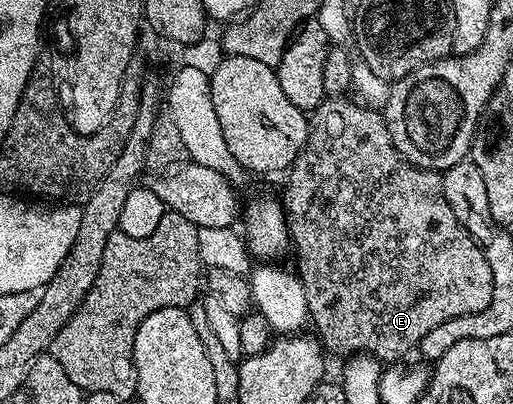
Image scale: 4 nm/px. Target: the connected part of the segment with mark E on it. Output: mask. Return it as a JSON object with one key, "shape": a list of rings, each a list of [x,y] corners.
{"shape":[[[342,96],[339,98],[326,97],[324,101],[317,106],[317,109],[312,111],[310,117],[310,127],[307,144],[300,150],[299,156],[293,161],[292,165],[287,171],[287,188],[285,190],[285,198],[283,197],[283,205],[287,215],[287,221],[289,224],[289,239],[291,241],[292,253],[297,253],[297,267],[295,267],[296,273],[299,275],[302,286],[306,290],[307,304],[309,305],[309,317],[311,319],[311,326],[315,331],[316,337],[319,339],[322,347],[326,351],[329,350],[333,354],[345,354],[344,356],[352,356],[355,354],[367,354],[371,358],[376,358],[385,364],[393,364],[401,358],[404,354],[409,354],[420,347],[423,336],[427,336],[427,332],[431,332],[431,328],[439,328],[439,324],[443,324],[447,320],[455,320],[459,316],[467,316],[468,314],[478,314],[483,312],[483,308],[487,308],[491,304],[493,299],[493,277],[491,276],[491,264],[487,260],[487,256],[481,251],[481,245],[477,243],[470,234],[463,228],[463,224],[459,224],[459,220],[455,216],[455,212],[451,212],[451,204],[447,204],[447,196],[443,192],[443,177],[438,171],[424,170],[418,166],[413,166],[409,163],[404,156],[402,156],[395,144],[391,140],[391,134],[385,123],[385,115],[380,109],[370,108],[368,105],[362,104],[360,101],[352,100],[348,102],[348,97]]]}

